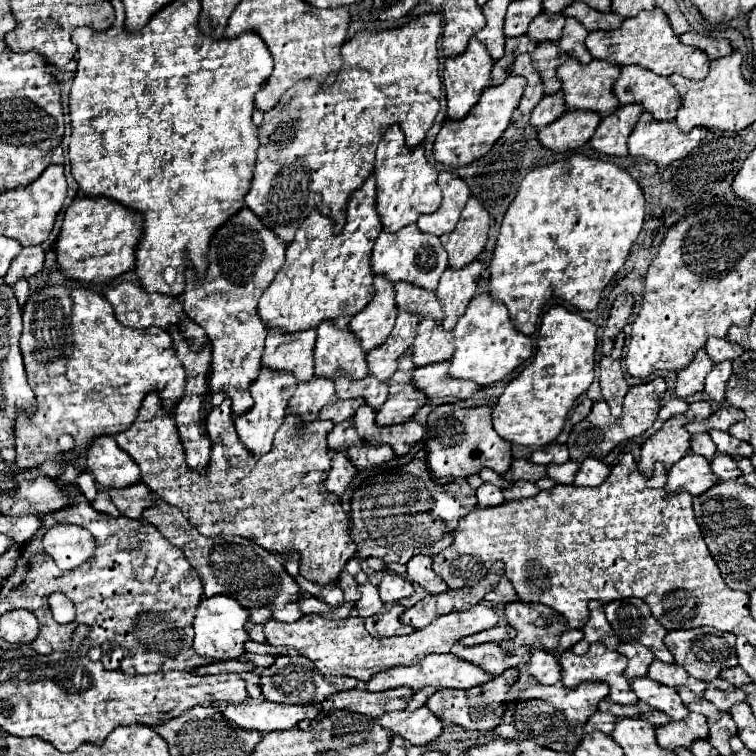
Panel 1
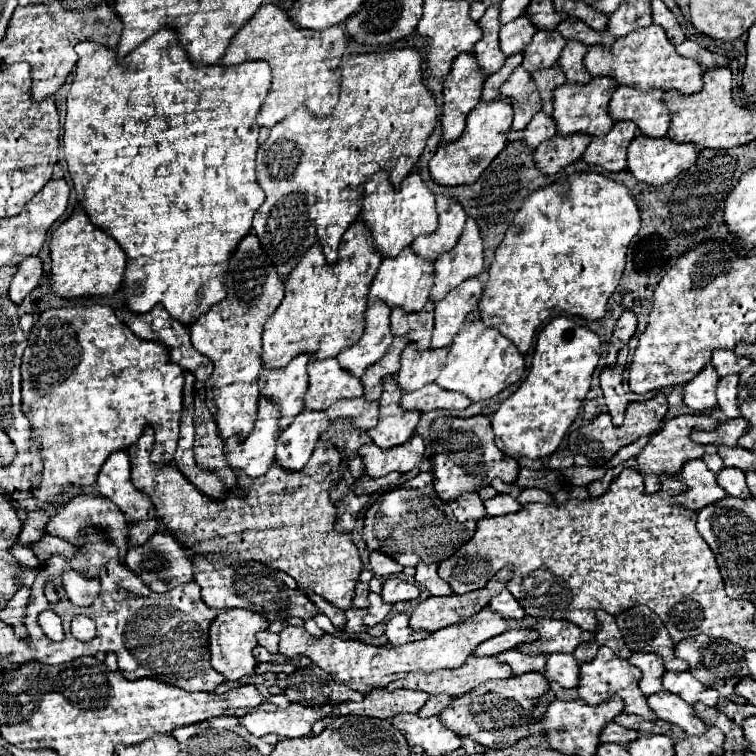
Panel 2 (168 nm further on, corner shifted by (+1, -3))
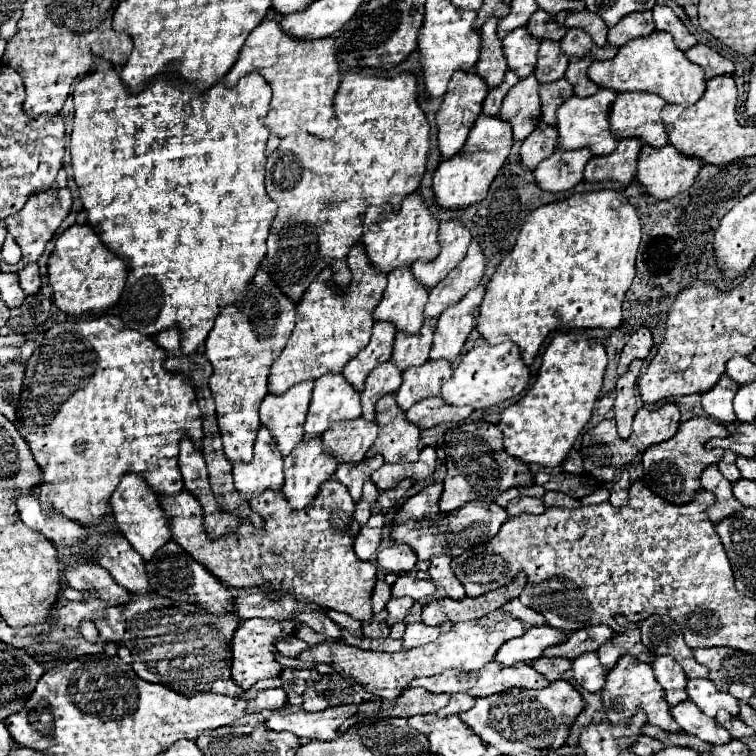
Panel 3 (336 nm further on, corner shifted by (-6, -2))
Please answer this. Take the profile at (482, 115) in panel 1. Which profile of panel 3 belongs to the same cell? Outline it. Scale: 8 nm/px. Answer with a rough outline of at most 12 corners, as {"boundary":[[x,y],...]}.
{"boundary":[[482,114],[434,172],[442,208],[476,204],[512,148],[512,124]]}

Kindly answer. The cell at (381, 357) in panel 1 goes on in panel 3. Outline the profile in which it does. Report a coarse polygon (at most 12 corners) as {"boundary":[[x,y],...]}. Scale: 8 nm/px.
{"boundary":[[392,360],[376,366],[362,390],[362,418],[374,420],[382,394],[396,392],[402,372]]}

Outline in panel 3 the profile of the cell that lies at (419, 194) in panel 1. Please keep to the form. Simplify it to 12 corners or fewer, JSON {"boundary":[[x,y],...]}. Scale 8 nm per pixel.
{"boundary":[[420,192],[368,206],[362,236],[382,272],[440,252]]}

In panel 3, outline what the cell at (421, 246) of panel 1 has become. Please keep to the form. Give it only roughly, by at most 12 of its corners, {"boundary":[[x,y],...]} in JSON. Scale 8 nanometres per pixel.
{"boundary":[[410,266],[388,274],[374,320],[416,332],[428,288]]}

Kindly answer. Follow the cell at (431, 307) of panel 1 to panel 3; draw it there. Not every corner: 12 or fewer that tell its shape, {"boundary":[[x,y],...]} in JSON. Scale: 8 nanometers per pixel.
{"boundary":[[436,318],[422,330],[396,332],[392,360],[400,370],[428,362]]}

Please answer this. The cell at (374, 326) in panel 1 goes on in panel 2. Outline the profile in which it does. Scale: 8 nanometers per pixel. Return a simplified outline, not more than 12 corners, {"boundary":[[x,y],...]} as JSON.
{"boundary":[[391,309],[365,311],[365,333],[337,355],[339,367],[361,379],[393,341]]}

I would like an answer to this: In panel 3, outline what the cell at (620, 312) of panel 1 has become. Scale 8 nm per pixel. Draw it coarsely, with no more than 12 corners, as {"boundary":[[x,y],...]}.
{"boundary":[[640,326],[620,354],[618,374],[624,374],[634,358],[646,358],[652,334]]}

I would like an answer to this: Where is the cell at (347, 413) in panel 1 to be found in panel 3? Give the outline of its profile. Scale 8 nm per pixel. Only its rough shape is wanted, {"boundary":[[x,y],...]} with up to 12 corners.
{"boundary":[[382,456],[356,464],[338,464],[334,476],[350,490],[354,502],[372,470],[384,464]]}

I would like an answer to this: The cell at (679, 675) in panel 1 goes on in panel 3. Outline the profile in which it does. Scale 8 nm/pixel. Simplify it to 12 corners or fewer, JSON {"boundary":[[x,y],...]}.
{"boundary":[[688,678],[686,694],[710,718],[740,712],[738,700],[712,680]]}

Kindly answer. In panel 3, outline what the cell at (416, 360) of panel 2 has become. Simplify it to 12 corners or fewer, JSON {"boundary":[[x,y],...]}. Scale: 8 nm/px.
{"boundary":[[430,360],[404,370],[396,402],[414,402],[440,394],[452,376],[452,362]]}

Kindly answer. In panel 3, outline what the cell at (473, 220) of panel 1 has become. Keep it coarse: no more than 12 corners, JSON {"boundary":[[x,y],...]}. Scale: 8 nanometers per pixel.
{"boundary":[[472,240],[464,260],[430,290],[424,316],[438,318],[480,284],[486,258]]}

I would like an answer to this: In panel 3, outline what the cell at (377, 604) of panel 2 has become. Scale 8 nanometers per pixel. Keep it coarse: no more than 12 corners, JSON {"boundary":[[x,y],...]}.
{"boundary":[[390,598],[386,604],[388,626],[404,620],[412,598]]}

